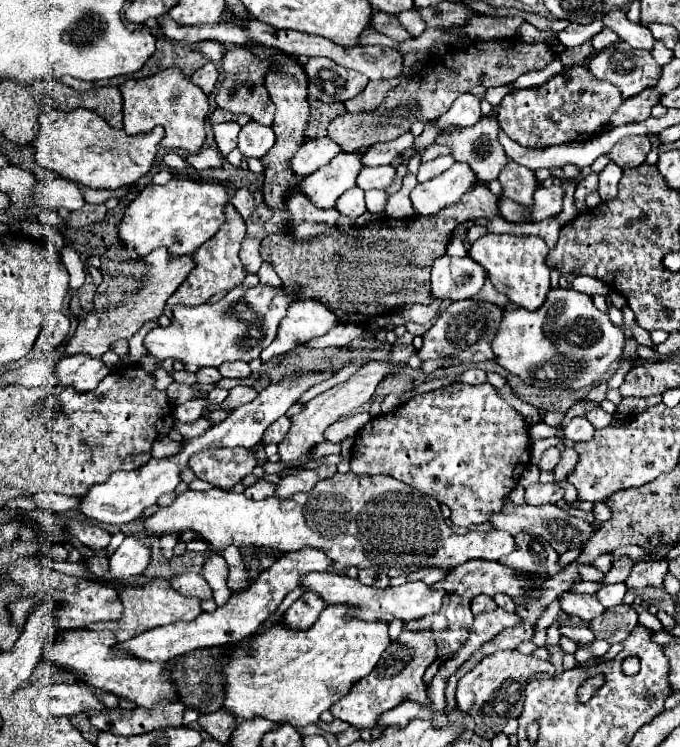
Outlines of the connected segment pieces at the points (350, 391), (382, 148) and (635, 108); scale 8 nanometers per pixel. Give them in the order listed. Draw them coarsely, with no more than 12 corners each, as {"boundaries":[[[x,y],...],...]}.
{"boundaries":[[[370,362],[306,402],[278,444],[296,460],[324,442],[324,430],[368,404],[396,370]],[[406,132],[392,142],[374,144],[362,166],[392,164],[414,142]],[[654,88],[626,98],[606,126],[616,128],[650,118],[660,102]]]}

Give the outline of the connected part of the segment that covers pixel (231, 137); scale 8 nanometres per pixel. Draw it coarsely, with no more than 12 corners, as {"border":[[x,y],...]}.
{"border":[[236,122],[212,126],[220,154],[228,156],[238,144]]}

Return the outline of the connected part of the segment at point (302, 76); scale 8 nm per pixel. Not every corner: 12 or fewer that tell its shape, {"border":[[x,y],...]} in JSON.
{"border":[[248,42],[276,66],[264,86],[276,106],[276,144],[262,158],[264,202],[278,208],[304,144],[310,104],[294,58]]}

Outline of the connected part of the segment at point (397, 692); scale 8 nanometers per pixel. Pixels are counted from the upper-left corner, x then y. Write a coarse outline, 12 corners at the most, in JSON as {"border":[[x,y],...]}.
{"border":[[402,632],[332,716],[360,730],[406,700],[430,704],[430,632]]}

